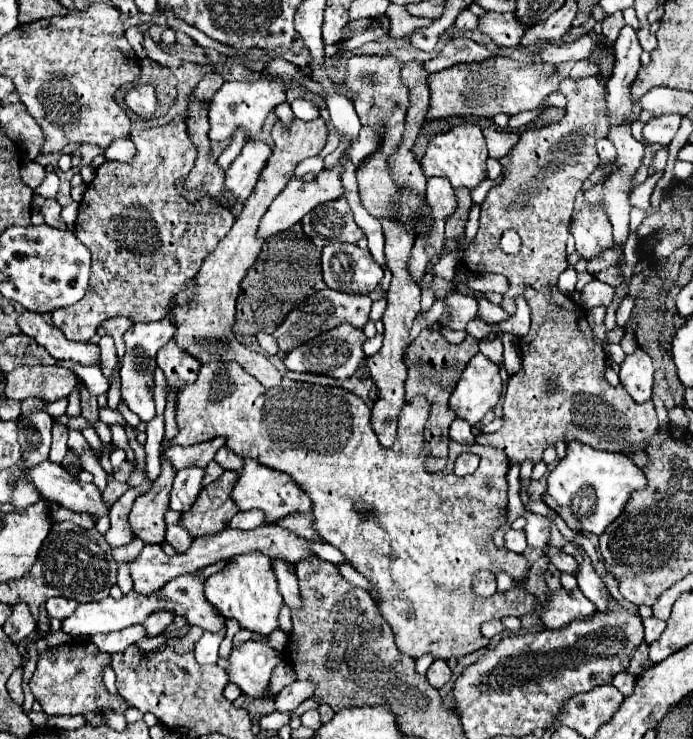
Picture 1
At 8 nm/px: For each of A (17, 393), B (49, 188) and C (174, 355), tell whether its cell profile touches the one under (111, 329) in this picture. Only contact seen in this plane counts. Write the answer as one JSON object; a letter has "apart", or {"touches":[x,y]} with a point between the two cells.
{"A":"apart","B":"apart","C":"apart"}

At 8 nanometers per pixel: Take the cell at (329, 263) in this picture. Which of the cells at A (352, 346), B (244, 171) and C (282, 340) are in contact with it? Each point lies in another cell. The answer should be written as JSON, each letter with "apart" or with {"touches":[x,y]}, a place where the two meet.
{"A":"apart","B":"apart","C":{"touches":[345,292]}}

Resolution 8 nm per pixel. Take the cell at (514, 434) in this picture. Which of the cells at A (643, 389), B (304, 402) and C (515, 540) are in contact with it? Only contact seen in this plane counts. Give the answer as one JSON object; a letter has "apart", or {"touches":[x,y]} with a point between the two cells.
{"A":{"touches":[631,395]},"B":{"touches":[496,448]},"C":"apart"}

